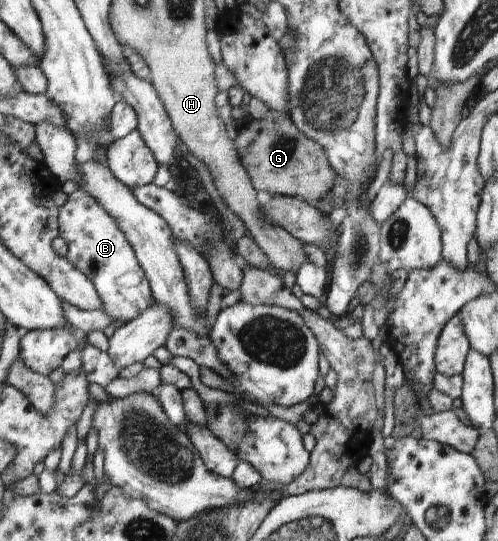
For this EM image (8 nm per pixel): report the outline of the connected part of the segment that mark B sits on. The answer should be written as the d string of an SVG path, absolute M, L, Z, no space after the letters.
M78 188L68 195L61 207L60 222L62 239L69 247L65 257L93 281L104 302L104 313L115 322L125 324L156 302L145 271L140 267L125 233L86 190Z

